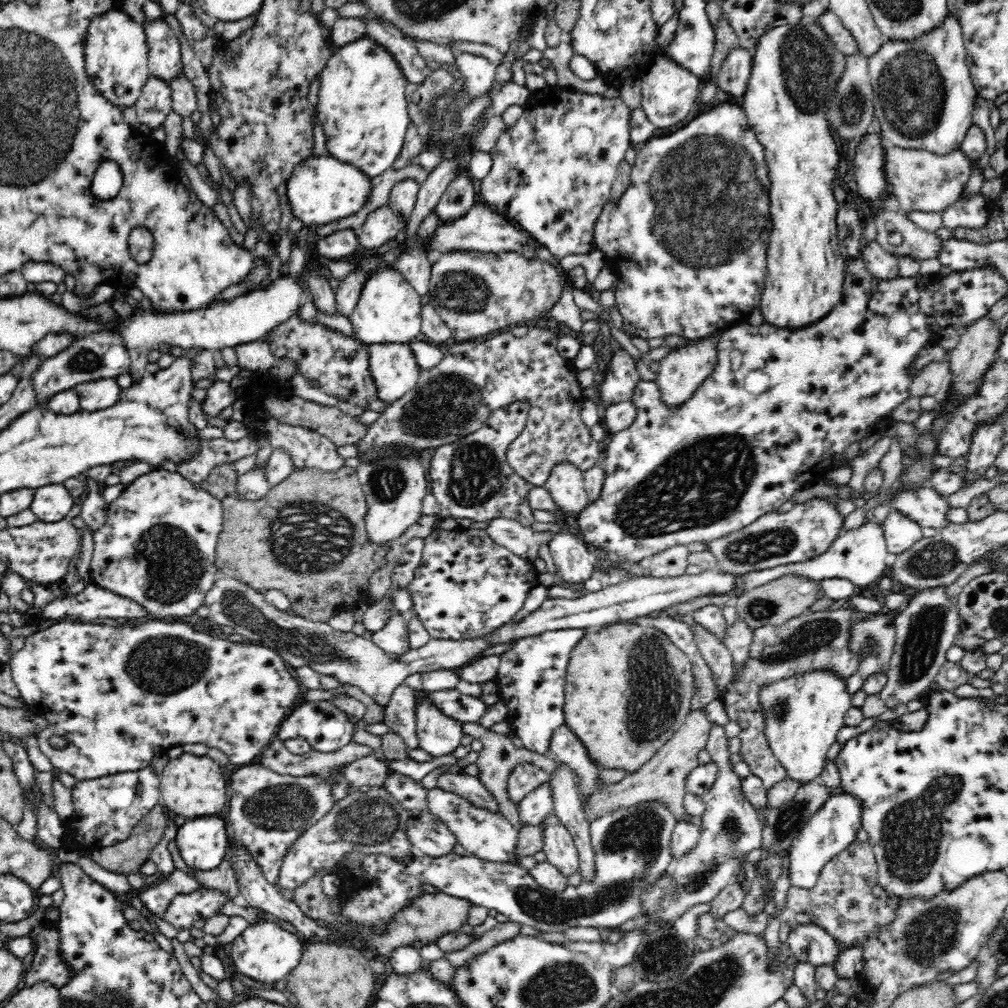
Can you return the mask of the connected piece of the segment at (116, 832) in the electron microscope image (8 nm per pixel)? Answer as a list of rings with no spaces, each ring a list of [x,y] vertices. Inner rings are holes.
[[[147,766],[137,771],[119,772],[102,778],[90,780],[77,780],[75,788],[72,790],[72,802],[74,812],[70,820],[64,822],[66,838],[62,842],[60,849],[80,852],[81,850],[92,852],[96,849],[103,849],[117,845],[130,836],[132,829],[146,816],[152,808],[161,800],[160,793],[161,775],[156,773],[152,767]]]

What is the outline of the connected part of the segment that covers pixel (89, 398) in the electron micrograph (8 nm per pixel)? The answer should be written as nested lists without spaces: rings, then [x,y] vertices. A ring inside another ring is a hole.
[[[114,377],[81,382],[73,389],[78,395],[80,408],[88,412],[110,408],[118,402],[124,390]]]

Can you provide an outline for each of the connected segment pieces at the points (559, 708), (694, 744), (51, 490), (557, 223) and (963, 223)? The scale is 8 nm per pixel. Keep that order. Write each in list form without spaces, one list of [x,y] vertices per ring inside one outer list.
[[[568,628],[542,632],[514,642],[502,655],[496,674],[501,698],[508,707],[508,721],[524,746],[538,754],[548,754],[550,738],[564,720],[564,688],[570,654],[585,635],[586,629]]]
[[[703,709],[690,710],[690,714],[686,716],[686,720],[678,728],[678,732],[664,746],[661,746],[646,764],[643,764],[637,771],[630,773],[626,778],[622,778],[620,782],[607,784],[588,799],[582,799],[582,809],[586,813],[586,819],[592,822],[608,811],[628,808],[643,802],[660,801],[674,813],[674,817],[678,821],[694,822],[694,825],[698,825],[699,828],[701,817],[687,815],[682,802],[684,802],[684,797],[687,794],[686,776],[700,765],[698,752],[704,750],[707,745],[711,726],[712,723],[708,721]]]
[[[48,484],[35,489],[29,510],[41,522],[59,522],[68,516],[74,497],[63,484]]]
[[[557,85],[553,87],[547,86],[544,90],[533,92],[530,98],[521,106],[524,109],[522,116],[518,118],[512,127],[499,136],[495,146],[489,152],[492,158],[492,169],[485,178],[480,180],[480,194],[482,194],[482,198],[484,198],[484,202],[488,206],[528,231],[532,238],[535,239],[535,242],[546,247],[554,255],[554,258],[562,260],[562,258],[571,254],[588,253],[595,248],[594,226],[596,226],[596,220],[602,214],[606,202],[610,201],[610,190],[612,190],[612,184],[616,180],[620,162],[625,160],[624,154],[628,147],[633,144],[631,142],[631,134],[629,133],[631,111],[620,97],[604,98],[600,94],[568,91]]]
[[[962,190],[958,200],[944,211],[944,226],[949,229],[962,227],[978,230],[978,228],[984,228],[990,218],[987,202],[987,198],[981,193],[967,196]]]

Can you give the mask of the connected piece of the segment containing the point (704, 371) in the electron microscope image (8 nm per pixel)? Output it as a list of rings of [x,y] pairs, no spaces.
[[[722,332],[712,333],[702,338],[684,340],[684,344],[678,347],[672,347],[670,353],[659,360],[659,368],[657,373],[657,385],[660,387],[660,399],[664,405],[668,405],[670,409],[681,405],[686,399],[692,396],[692,393],[704,382],[708,376],[712,374],[716,360],[718,360],[718,344],[719,336]]]

